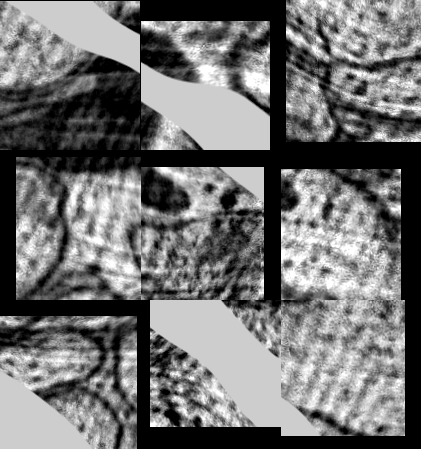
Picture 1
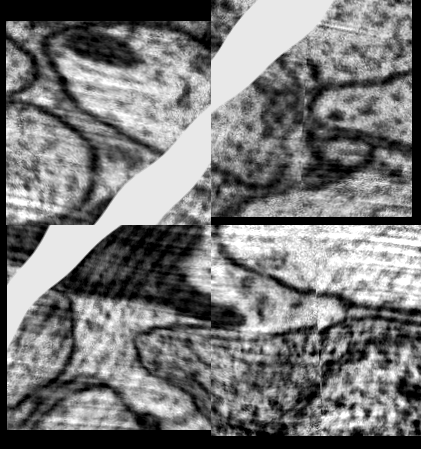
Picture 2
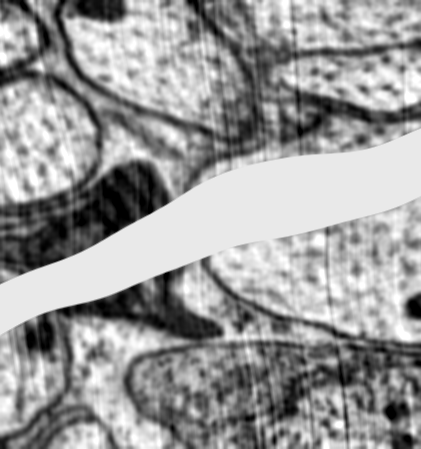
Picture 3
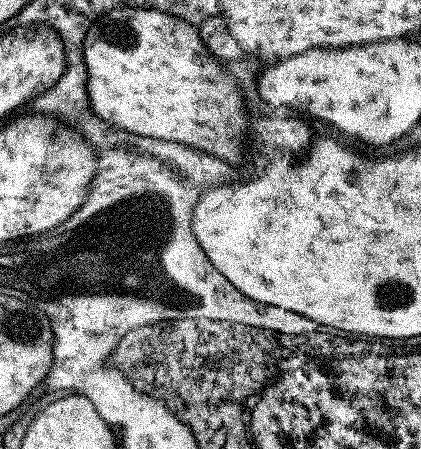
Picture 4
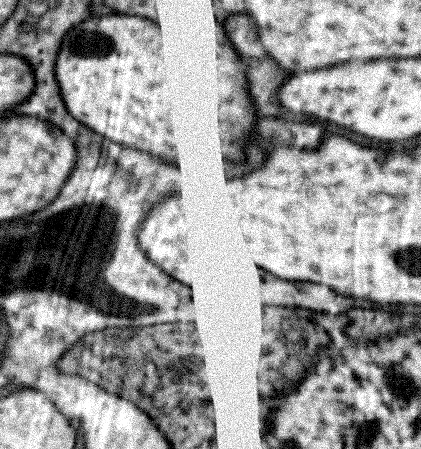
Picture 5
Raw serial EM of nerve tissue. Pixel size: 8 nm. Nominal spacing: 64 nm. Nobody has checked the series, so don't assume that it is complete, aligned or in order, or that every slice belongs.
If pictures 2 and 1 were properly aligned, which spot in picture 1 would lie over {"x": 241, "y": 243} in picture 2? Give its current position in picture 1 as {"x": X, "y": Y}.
{"x": 240, "y": 76}

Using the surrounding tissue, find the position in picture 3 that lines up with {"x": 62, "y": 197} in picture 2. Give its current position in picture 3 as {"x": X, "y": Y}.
{"x": 79, "y": 173}

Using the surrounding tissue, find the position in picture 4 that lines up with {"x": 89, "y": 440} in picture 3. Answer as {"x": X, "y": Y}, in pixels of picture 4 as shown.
{"x": 84, "y": 415}

